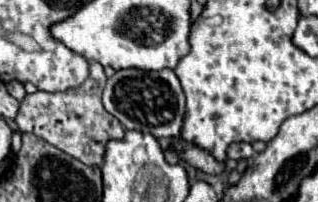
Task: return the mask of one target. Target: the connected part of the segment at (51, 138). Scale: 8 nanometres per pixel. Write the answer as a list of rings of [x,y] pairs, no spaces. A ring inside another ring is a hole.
[[[90,62],[90,76],[78,88],[66,92],[36,92],[28,94],[20,102],[20,110],[16,116],[16,124],[22,132],[36,134],[44,138],[48,144],[64,150],[66,154],[78,158],[88,166],[102,166],[104,146],[110,138],[122,138],[124,130],[112,114],[108,114],[102,106],[102,90],[104,90],[104,70],[98,62]],[[50,102],[60,102],[56,110],[50,112]]]

